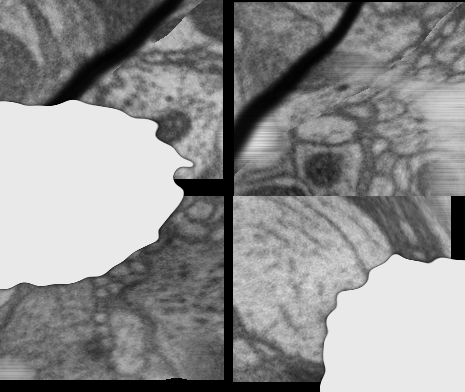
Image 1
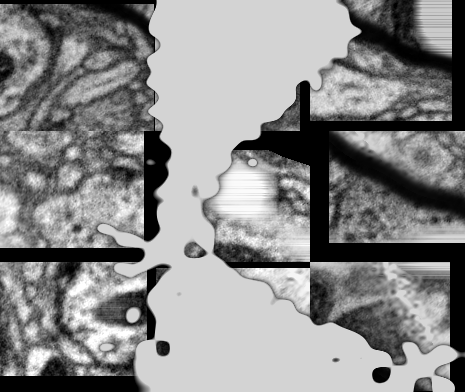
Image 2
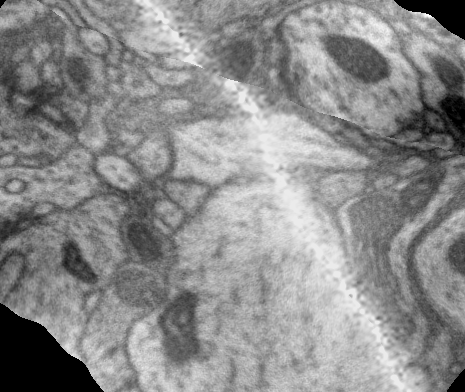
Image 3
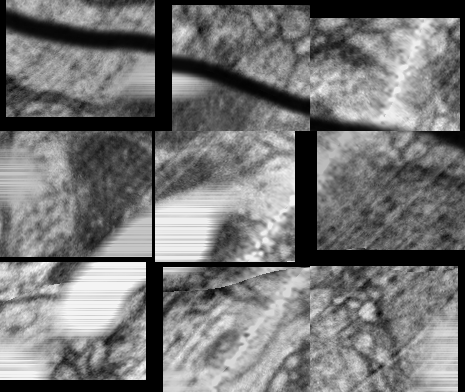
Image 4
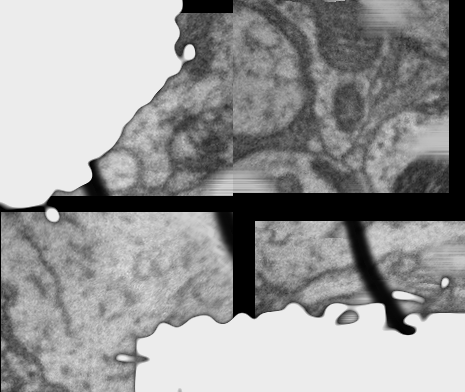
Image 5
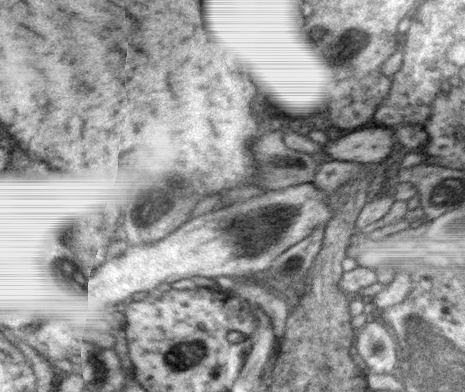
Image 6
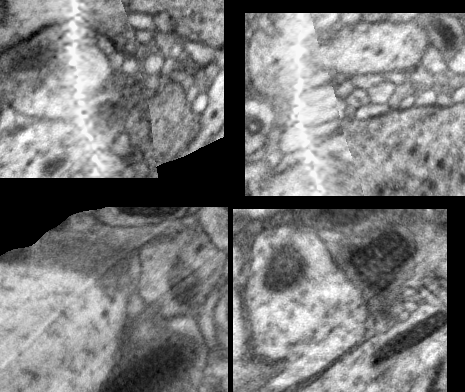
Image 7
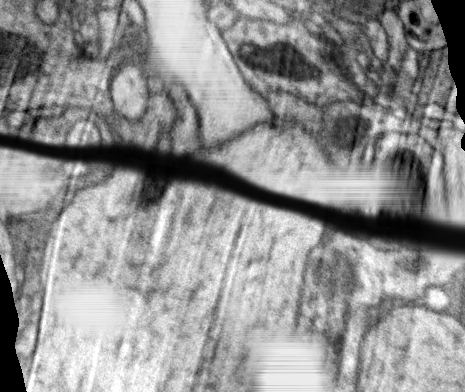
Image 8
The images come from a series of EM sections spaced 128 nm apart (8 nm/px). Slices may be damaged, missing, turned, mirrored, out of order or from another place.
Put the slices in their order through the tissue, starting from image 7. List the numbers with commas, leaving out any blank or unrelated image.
7, 4, 2, 1, 6, 3, 5, 8

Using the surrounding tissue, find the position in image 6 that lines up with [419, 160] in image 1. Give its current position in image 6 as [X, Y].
[437, 176]

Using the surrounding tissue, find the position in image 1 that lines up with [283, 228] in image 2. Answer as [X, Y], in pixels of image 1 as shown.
[368, 31]

